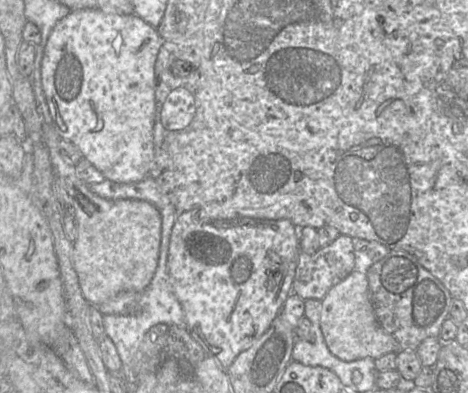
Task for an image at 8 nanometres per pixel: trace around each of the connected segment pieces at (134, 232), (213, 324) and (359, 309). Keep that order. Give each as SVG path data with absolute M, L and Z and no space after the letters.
M53 123L42 126L42 131L55 178L60 180L61 186L72 200L77 222L77 238L72 244L72 261L83 297L91 306L99 307L121 292L143 292L150 284L159 261L162 220L158 209L145 201L114 201L92 193L89 185L78 178L75 165L66 162L61 156L59 143L62 138Z
M198 211L178 213L171 230L167 270L174 293L185 314L192 338L227 370L235 358L248 349L281 313L292 284L300 255L299 231L287 219L236 218L215 221L200 218Z
M351 272L320 302L320 329L328 349L337 358L350 362L366 357L377 359L387 353L403 351L397 340L384 331L376 319L366 274Z

